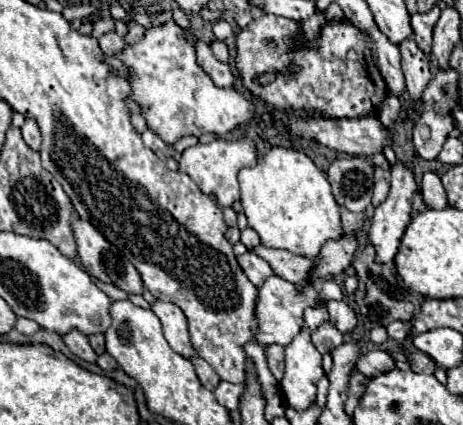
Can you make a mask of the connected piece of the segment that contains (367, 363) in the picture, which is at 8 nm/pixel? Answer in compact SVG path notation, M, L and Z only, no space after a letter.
M375 350L361 355L357 362L357 369L365 376L372 378L385 371L395 368L395 360L385 351Z

